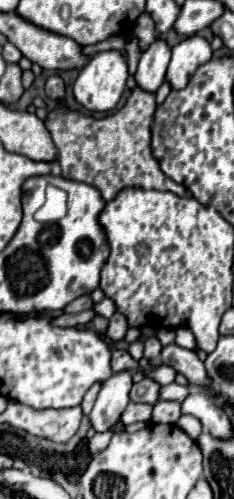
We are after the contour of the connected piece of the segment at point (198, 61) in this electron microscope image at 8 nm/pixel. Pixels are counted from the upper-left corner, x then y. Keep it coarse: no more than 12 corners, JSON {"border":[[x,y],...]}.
{"border":[[204,37],[172,47],[166,81],[184,89],[194,71],[212,57]]}

